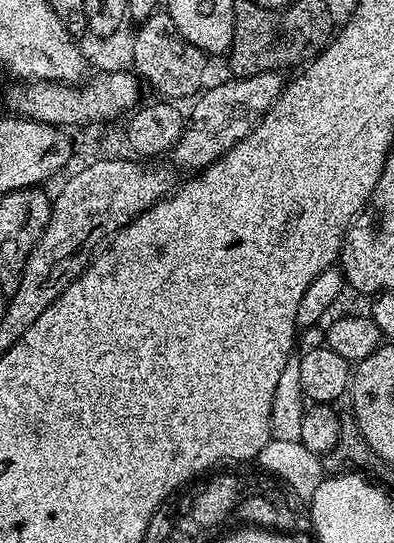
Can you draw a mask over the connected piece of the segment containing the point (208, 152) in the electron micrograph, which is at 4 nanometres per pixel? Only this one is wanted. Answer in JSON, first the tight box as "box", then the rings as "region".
{"box":[171,71,283,169],"region":[[[276,71],[244,77],[229,77],[226,83],[202,90],[196,96],[197,108],[187,115],[185,131],[173,146],[171,159],[178,168],[204,169],[226,155],[238,141],[252,133],[257,122],[269,112],[273,102],[281,96],[283,79]]]}

